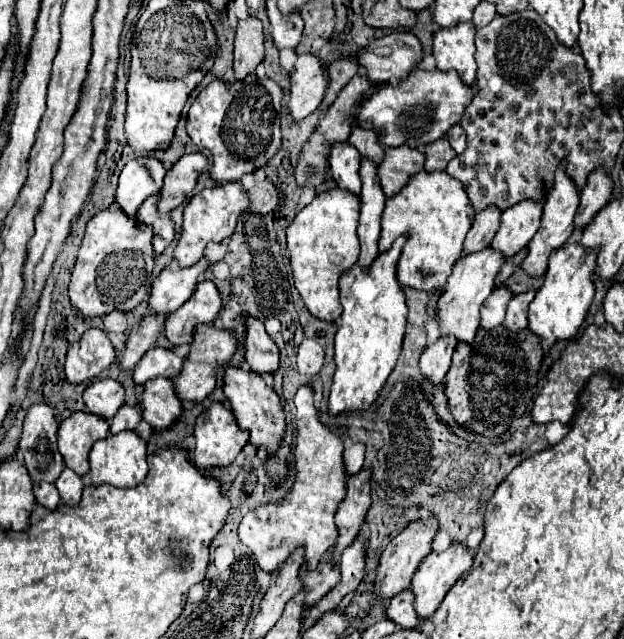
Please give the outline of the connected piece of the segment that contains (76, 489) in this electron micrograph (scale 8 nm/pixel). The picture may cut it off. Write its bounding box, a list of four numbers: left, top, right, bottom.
[56,468,84,506]

